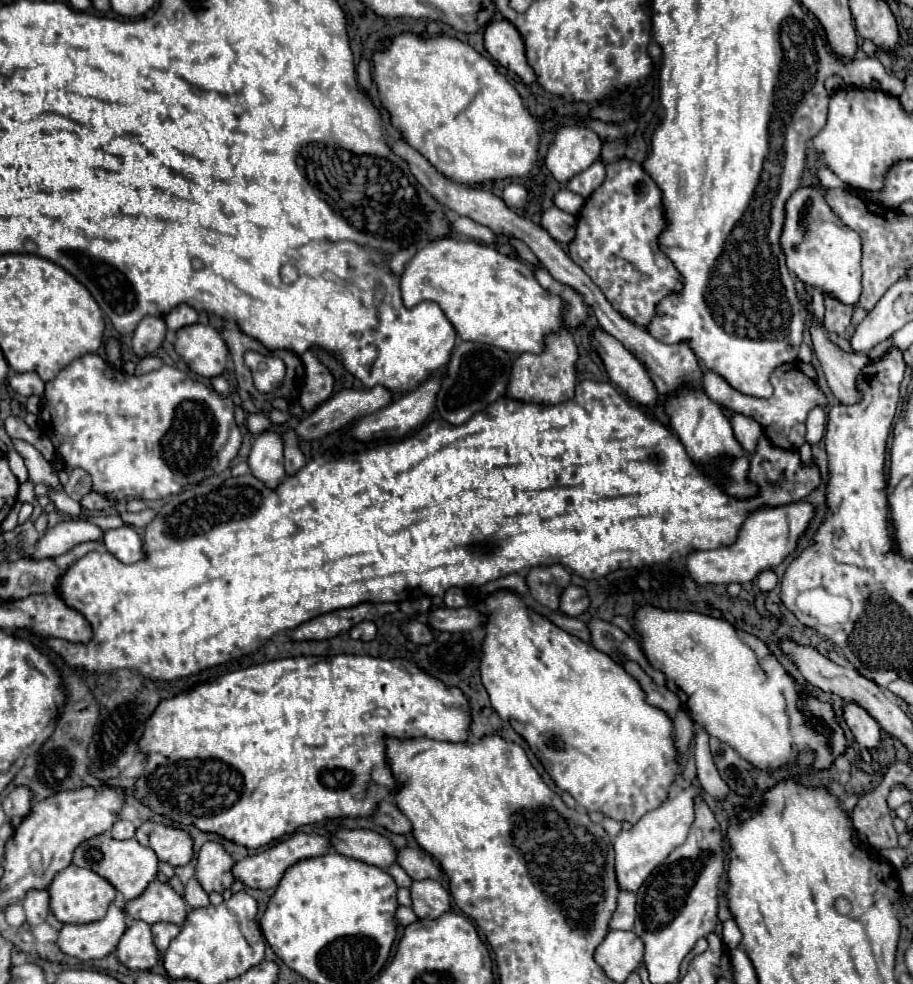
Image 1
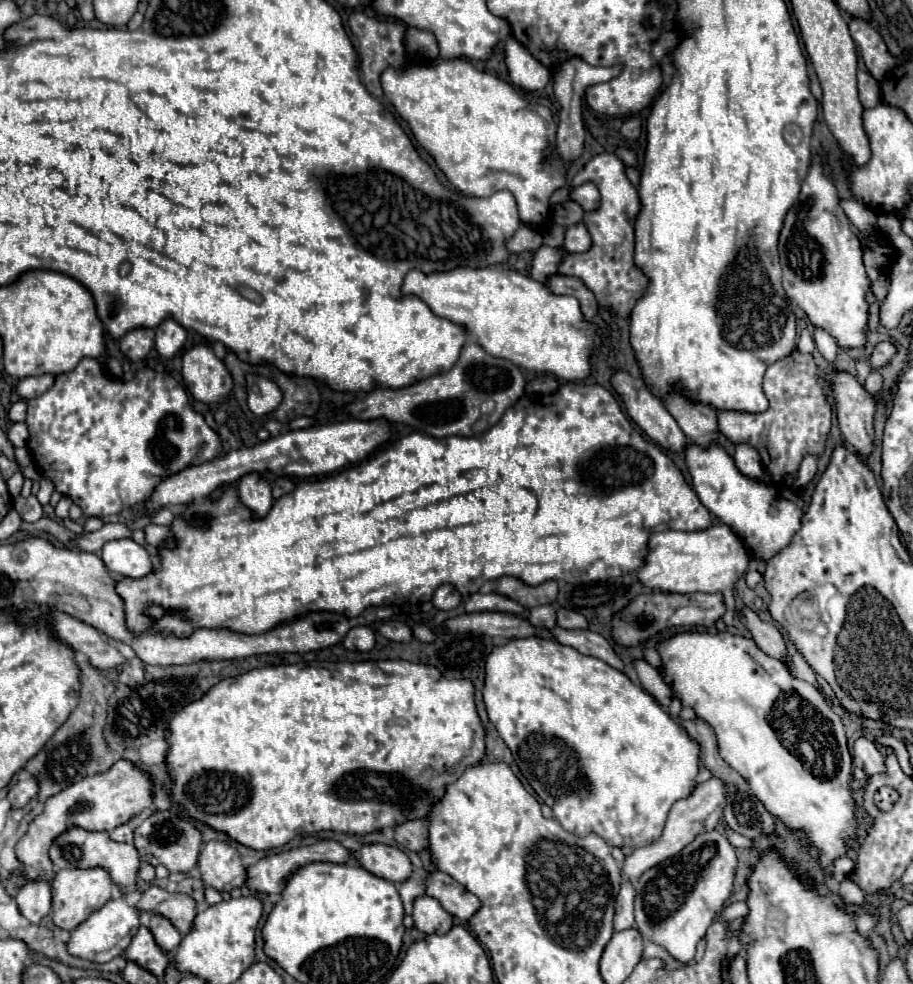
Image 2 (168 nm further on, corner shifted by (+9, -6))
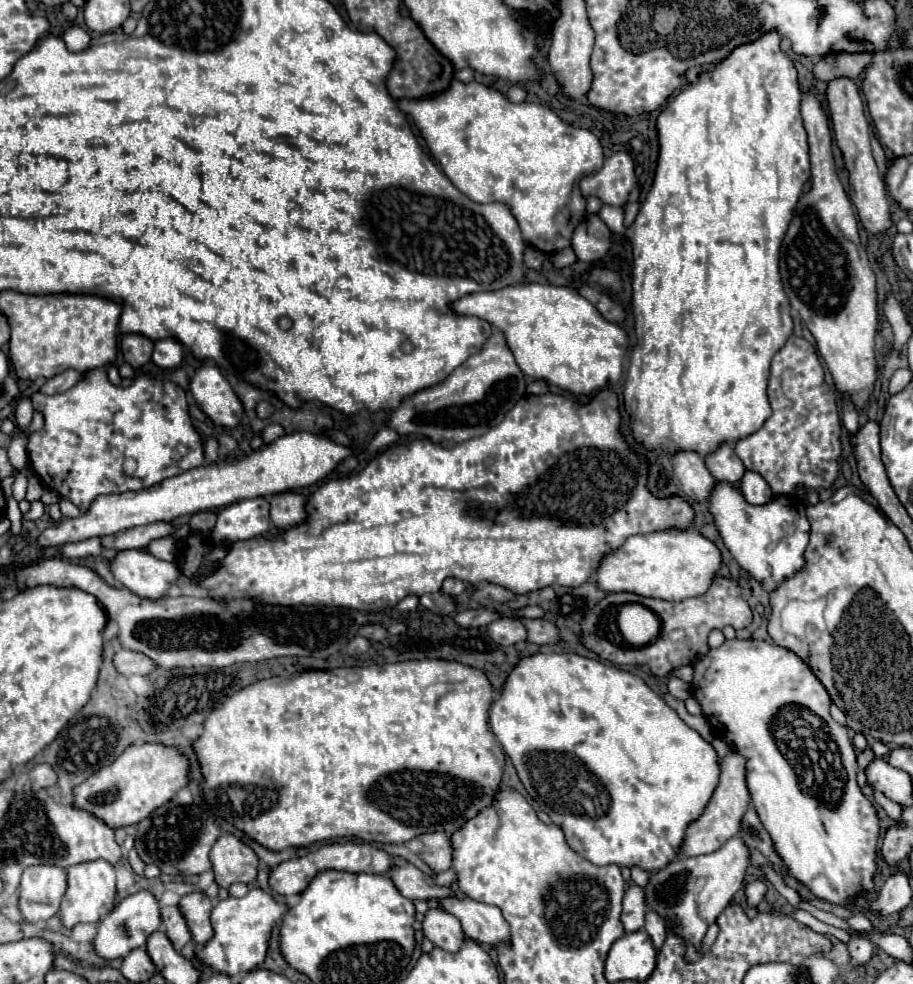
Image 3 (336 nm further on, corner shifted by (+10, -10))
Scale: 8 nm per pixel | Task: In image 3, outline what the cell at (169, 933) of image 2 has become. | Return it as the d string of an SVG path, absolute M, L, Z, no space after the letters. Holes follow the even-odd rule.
M173 905L173 907L161 907L161 923L163 923L165 935L169 937L169 941L173 943L173 947L177 951L191 941L191 933L189 933L189 929L185 925L185 919L179 913L177 905Z

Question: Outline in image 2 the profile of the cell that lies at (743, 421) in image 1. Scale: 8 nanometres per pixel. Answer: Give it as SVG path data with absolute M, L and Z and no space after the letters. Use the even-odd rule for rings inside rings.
M740 443L736 445L736 451L734 451L734 463L736 467L740 469L742 475L754 479L754 481L760 481L762 475L764 475L764 467L760 463L760 457L756 453L756 449L748 443Z

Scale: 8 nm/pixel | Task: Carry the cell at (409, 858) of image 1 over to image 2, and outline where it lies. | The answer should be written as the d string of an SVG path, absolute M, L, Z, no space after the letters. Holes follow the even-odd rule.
M432 871L432 875L428 875L426 893L438 899L442 907L460 921L468 921L482 907L482 901L476 895L472 895L466 887L462 889L458 881L442 871Z

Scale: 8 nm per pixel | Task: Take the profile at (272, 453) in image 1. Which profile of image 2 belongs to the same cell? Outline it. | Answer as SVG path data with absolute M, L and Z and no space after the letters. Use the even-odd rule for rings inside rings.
M250 473L238 481L238 495L242 505L250 509L252 517L262 519L272 507L272 485L258 473Z

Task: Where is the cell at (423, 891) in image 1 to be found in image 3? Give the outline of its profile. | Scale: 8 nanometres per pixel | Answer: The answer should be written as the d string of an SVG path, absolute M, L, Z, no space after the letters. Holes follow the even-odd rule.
M429 909L425 913L423 933L435 947L451 953L455 953L461 947L461 941L465 941L459 919L443 909Z

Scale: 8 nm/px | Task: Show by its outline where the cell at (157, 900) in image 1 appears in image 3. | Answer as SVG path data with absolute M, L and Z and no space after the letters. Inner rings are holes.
M189 893L179 901L179 911L185 917L191 937L197 945L205 945L213 937L213 929L209 923L211 907L213 903L205 893Z

